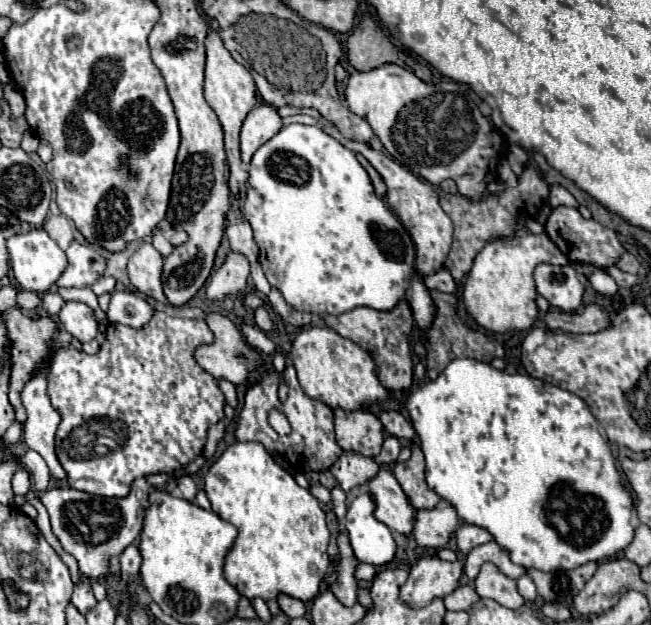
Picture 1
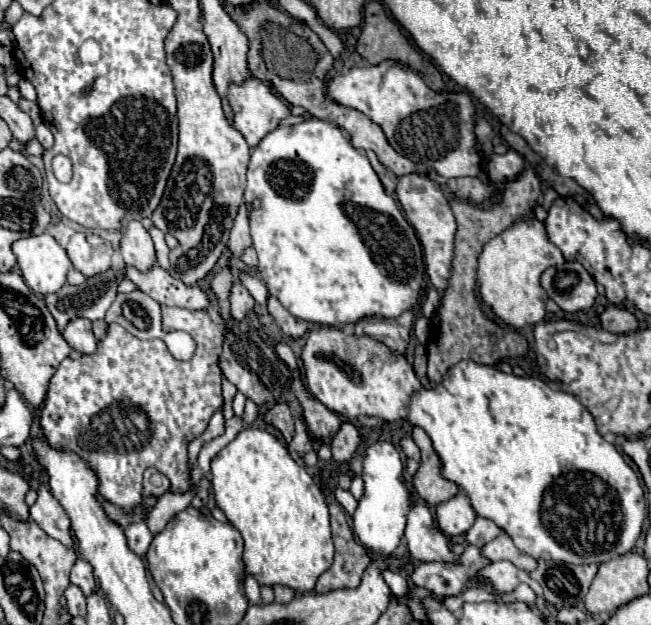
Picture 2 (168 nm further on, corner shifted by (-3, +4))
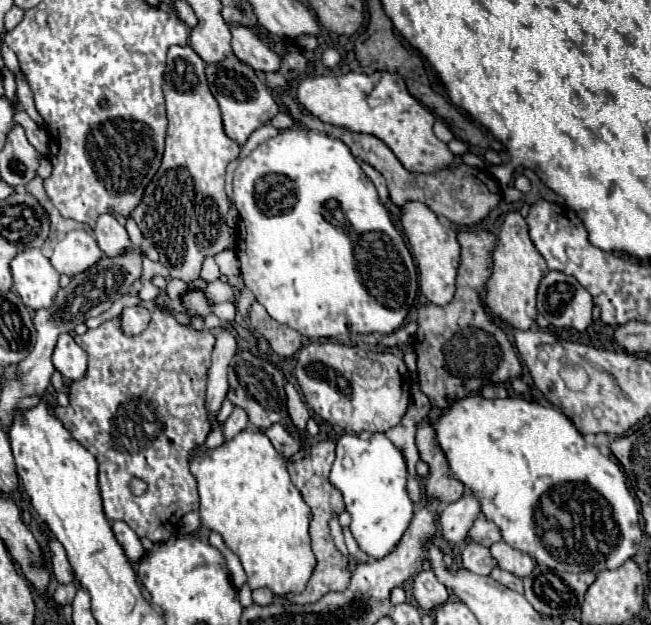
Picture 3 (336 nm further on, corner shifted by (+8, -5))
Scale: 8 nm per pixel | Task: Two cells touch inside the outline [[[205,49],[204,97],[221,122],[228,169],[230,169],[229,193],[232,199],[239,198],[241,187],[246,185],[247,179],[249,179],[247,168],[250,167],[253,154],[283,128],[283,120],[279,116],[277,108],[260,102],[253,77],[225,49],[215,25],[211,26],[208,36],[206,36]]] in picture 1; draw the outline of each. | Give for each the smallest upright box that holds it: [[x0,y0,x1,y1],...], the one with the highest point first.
[[204,26,260,198],[240,102,283,168]]

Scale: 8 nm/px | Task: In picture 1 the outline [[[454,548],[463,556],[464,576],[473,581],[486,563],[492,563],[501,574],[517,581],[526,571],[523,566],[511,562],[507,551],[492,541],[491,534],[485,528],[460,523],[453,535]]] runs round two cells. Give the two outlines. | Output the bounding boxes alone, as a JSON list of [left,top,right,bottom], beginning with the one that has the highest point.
[[453,523,492,556],[463,541,526,581]]

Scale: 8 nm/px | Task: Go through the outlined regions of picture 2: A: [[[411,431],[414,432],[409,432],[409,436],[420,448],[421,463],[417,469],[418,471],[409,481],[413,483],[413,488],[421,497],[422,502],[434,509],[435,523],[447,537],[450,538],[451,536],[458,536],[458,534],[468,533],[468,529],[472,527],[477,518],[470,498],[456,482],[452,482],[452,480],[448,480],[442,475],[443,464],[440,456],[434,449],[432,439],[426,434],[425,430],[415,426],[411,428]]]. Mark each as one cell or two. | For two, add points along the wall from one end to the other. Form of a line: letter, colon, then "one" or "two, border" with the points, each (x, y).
A: two, border (460, 488), (452, 497), (442, 501), (433, 508)

